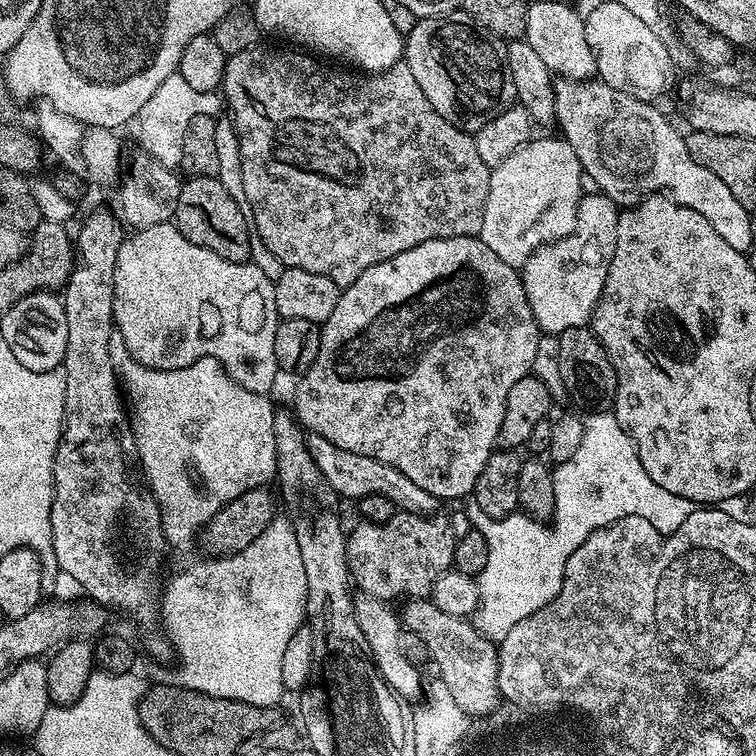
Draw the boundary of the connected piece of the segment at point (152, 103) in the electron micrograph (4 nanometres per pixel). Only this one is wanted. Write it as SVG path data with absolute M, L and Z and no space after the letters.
M179 75L166 78L154 94L142 106L138 117L140 124L139 147L154 158L154 162L162 162L162 166L173 170L179 169L182 162L182 146L186 142L186 126L190 126L190 118L197 114L208 114L219 117L222 112L222 100L216 92L198 93Z

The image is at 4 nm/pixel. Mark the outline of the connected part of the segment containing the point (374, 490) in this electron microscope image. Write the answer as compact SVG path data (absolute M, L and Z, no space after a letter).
M309 435L306 443L322 478L345 501L358 502L364 496L381 496L390 498L390 502L401 512L430 516L437 511L436 497L426 494L422 486L414 486L402 470L394 470L394 466L386 466L386 462L378 462L378 458L366 458L366 454L350 454L350 450L342 450L342 446L334 446L334 442L326 442L326 438L321 436Z

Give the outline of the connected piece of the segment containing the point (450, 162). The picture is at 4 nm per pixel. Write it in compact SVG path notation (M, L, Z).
M264 47L247 48L227 57L222 96L226 101L227 115L236 127L240 143L242 190L246 190L246 202L250 202L252 211L250 223L258 226L258 234L262 234L262 242L266 242L266 250L270 250L274 258L282 261L285 268L310 270L310 274L322 274L330 278L330 282L347 286L353 284L370 266L394 258L394 254L402 254L402 250L422 246L422 242L430 242L438 238L480 235L484 203L492 177L491 171L487 164L482 162L475 139L463 128L446 122L446 118L442 118L442 114L438 114L434 106L430 106L430 98L422 94L422 86L418 86L414 74L410 74L410 66L407 62L395 64L393 68L387 68L384 72L358 74L351 84L342 84L341 74L319 64L310 57L313 55L300 50L282 52Z

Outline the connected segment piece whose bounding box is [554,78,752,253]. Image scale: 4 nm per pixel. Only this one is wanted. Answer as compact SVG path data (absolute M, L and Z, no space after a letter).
M599 78L587 80L557 79L554 83L554 110L556 124L560 128L559 135L578 154L583 175L588 176L597 184L599 191L608 196L618 206L631 206L640 203L646 196L667 194L677 204L686 206L690 210L698 210L718 235L734 250L747 253L752 244L752 220L749 209L734 198L734 194L706 166L694 162L686 150L686 142L682 132L679 132L662 113L656 109L655 103L639 100L622 90L614 90L614 86L604 83Z

